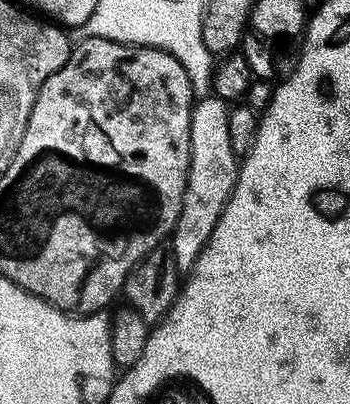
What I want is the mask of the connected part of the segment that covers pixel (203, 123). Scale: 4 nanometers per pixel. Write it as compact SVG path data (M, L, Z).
M200 97L195 100L190 121L190 165L188 166L188 187L184 190L182 209L178 213L176 227L170 236L170 254L181 273L191 271L198 253L210 241L214 225L222 217L228 198L236 188L238 156L230 145L228 113L230 107L222 99Z

